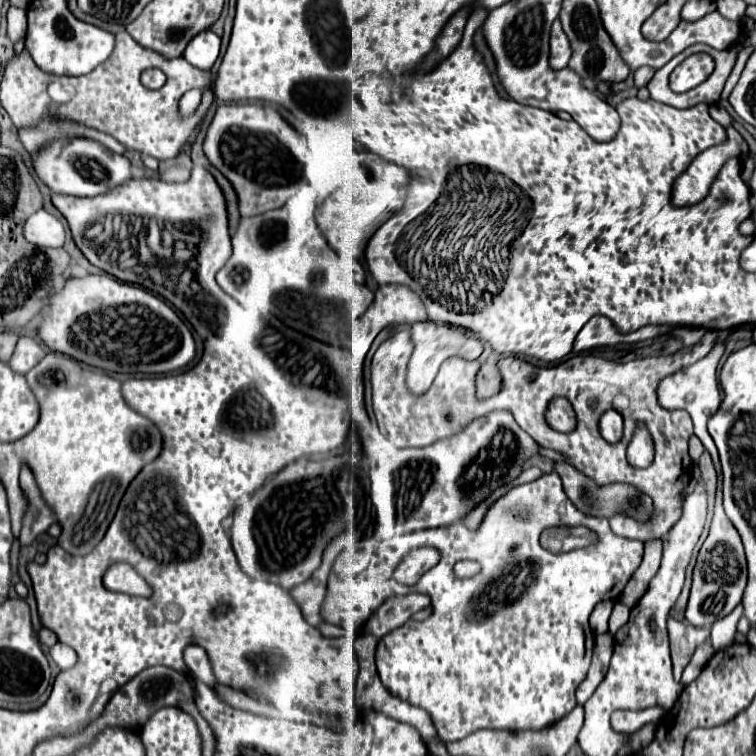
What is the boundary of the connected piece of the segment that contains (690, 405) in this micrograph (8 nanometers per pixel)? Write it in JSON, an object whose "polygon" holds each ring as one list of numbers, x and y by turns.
{"polygon":[[716,345,712,347,710,355,698,363,694,363,692,367,686,367,666,379,660,381,658,387,658,399,662,403,662,407,668,407,668,410,686,409,694,421,694,435,702,441,702,443,712,443,712,437,706,431,706,421,718,411,720,407,720,387,718,387,718,379,716,379,716,367,718,361,724,353,724,345]]}

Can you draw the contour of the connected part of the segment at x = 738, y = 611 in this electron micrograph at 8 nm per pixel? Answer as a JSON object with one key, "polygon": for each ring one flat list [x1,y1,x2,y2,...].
{"polygon":[[738,605,726,619,720,619,718,623,712,625,710,641,716,651,734,643,734,633,736,633,736,625,738,625,740,617,742,617,742,605]]}

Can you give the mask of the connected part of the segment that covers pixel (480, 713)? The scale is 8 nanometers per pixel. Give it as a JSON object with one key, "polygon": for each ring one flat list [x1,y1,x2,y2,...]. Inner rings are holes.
{"polygon":[[546,473,532,483,510,489,504,497,492,503,476,531,466,529,462,523,452,523,450,527,412,531,402,537,394,537,392,543,388,539,380,543,372,561,360,575,336,575,336,565,328,579,328,607,322,607,322,617,326,623,344,627,350,635,354,635,388,597,406,595,412,591,428,595,432,601,432,615,426,621,408,621,400,629,384,635,378,643,376,667,384,687,392,695,428,711,436,733,444,743,464,739,476,729,542,729,548,723,562,719,576,707,574,691,588,671,594,633,572,631,572,625,588,623,594,605,602,599,620,597,624,585,642,561,642,551,642,541,614,535,606,517,590,517,578,511,566,497,558,473],[580,525,588,527,598,537,596,543,586,549,554,555,538,541,540,533,548,527],[412,547,436,547,440,549,442,559,432,571,428,571,428,575,424,575,428,577,426,581,406,587,392,579,392,571],[460,559,478,559,482,571,470,579,456,579,452,575,452,567]]}

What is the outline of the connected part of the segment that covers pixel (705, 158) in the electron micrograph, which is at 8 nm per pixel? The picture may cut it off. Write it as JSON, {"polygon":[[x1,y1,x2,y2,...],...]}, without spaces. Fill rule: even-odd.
{"polygon":[[734,127,726,129,728,139,722,145,710,147,696,155,696,159,690,163,690,167,674,181,674,191,670,195,670,201,674,205,692,205,706,197,712,181,716,179,720,167,730,157,746,157,748,145,740,137,740,133]]}

